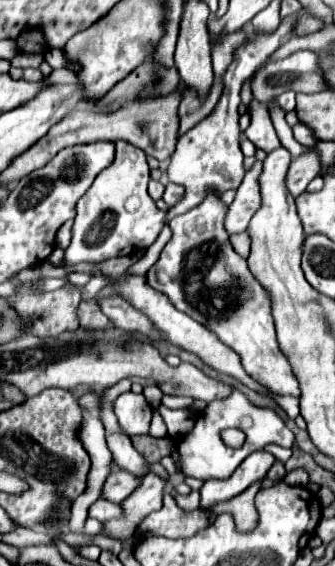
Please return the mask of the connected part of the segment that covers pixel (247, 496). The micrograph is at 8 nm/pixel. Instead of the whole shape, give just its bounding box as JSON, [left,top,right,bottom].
[211,481,261,531]

